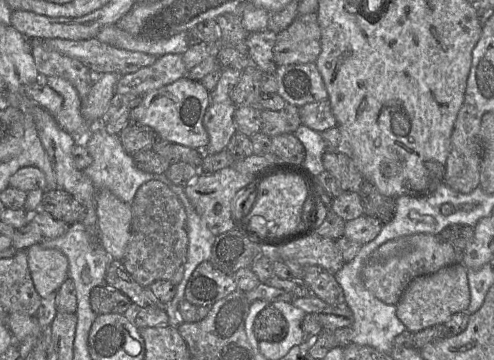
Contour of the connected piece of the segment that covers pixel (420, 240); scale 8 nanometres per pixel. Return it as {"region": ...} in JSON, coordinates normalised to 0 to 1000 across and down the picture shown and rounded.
{"region":[[[842,647],[787,667],[745,714],[731,753],[733,781],[747,811],[781,844],[802,847],[826,789],[844,767],[874,761],[935,728],[937,697],[868,647]]]}

